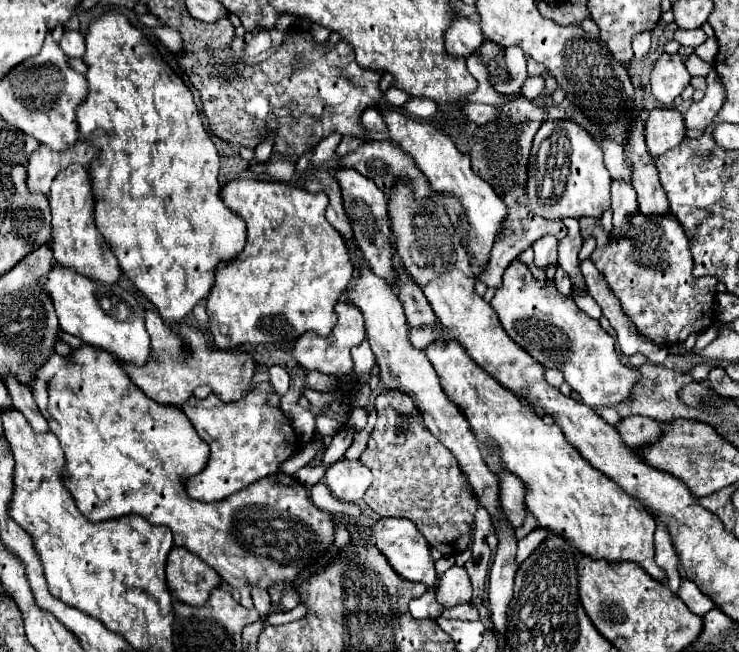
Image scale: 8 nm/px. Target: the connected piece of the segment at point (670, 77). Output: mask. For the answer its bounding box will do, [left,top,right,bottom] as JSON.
[650,53,690,105]

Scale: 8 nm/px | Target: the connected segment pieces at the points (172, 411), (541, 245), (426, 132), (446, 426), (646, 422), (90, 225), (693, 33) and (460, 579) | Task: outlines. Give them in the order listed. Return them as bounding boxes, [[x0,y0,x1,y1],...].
[[32,345,358,611],[532,235,558,271],[378,111,508,271],[348,263,498,517],[616,415,662,447],[48,163,122,283],[674,27,706,47],[438,567,472,607]]

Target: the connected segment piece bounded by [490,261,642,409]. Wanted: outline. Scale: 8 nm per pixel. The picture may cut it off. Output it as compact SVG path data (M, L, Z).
M520 261L508 265L503 280L490 305L514 343L524 347L544 367L560 369L566 383L580 393L582 403L592 409L618 407L630 399L642 375L638 369L622 365L614 347L614 337L606 333L596 319L580 311L570 297L558 293L554 283L536 281Z

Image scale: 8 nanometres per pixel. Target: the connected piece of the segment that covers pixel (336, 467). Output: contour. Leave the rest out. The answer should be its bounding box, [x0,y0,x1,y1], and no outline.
[326,459,372,503]

